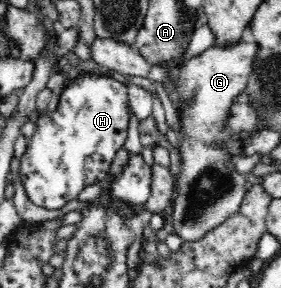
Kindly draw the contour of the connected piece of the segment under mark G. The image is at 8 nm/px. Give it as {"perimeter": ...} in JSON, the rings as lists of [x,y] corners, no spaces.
{"perimeter":[[[97,38],[91,45],[91,56],[99,65],[159,83],[175,109],[179,122],[176,147],[179,173],[174,181],[171,225],[175,235],[181,237],[182,241],[203,239],[209,231],[239,213],[245,199],[248,181],[243,173],[237,171],[229,148],[223,147],[235,141],[235,134],[227,121],[231,117],[235,99],[244,93],[257,48],[255,42],[246,43],[245,39],[227,49],[211,46],[180,66],[165,68],[151,64],[135,46],[123,42]]]}

